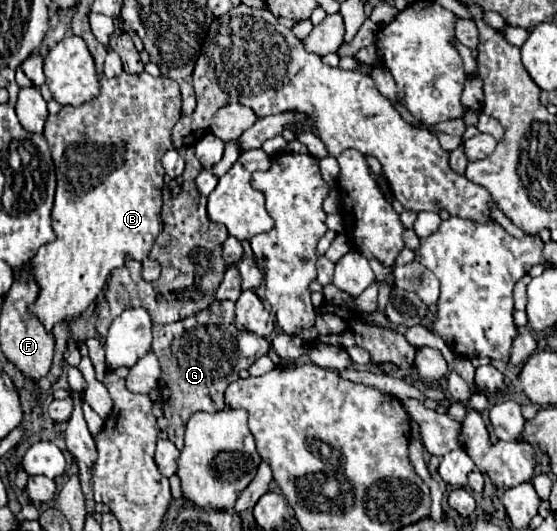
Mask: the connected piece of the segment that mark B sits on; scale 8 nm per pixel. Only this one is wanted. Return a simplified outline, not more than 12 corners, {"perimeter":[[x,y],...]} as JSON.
{"perimeter":[[101,77],[47,117],[57,173],[31,311],[81,315],[163,229],[181,91]]}

